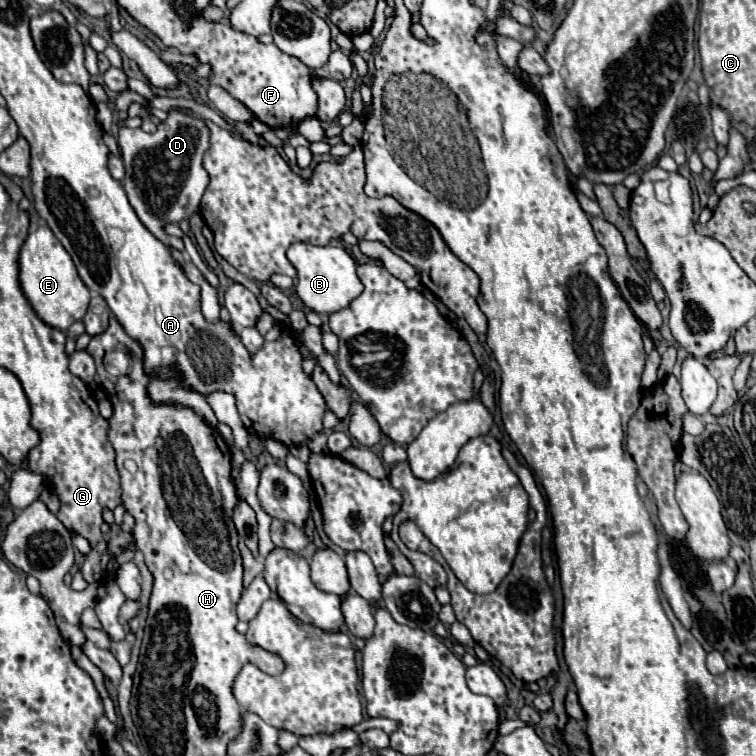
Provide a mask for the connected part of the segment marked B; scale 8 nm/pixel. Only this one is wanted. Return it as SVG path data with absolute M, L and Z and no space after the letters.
M305 242L291 244L287 250L289 262L297 270L297 296L303 300L303 304L315 312L333 314L345 306L349 306L351 300L355 300L363 292L363 284L355 274L355 260L345 252L345 248L339 246L313 246Z

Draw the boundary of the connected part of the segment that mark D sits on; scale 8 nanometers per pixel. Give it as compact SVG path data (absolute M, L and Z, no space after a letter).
M171 110L155 134L145 134L137 132L137 128L121 126L117 142L125 164L123 188L139 220L155 238L181 250L179 240L167 236L161 228L167 222L179 222L199 212L199 202L209 184L209 176L201 166L201 158L211 146L205 120L187 110Z

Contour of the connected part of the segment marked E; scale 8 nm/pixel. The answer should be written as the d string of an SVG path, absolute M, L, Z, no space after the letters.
M39 226L35 232L27 236L19 250L19 282L25 298L37 312L37 316L61 330L67 332L69 326L75 320L81 320L89 306L89 290L83 284L83 280L77 274L77 268L67 254L67 250L61 246L61 242L53 236L49 226Z

